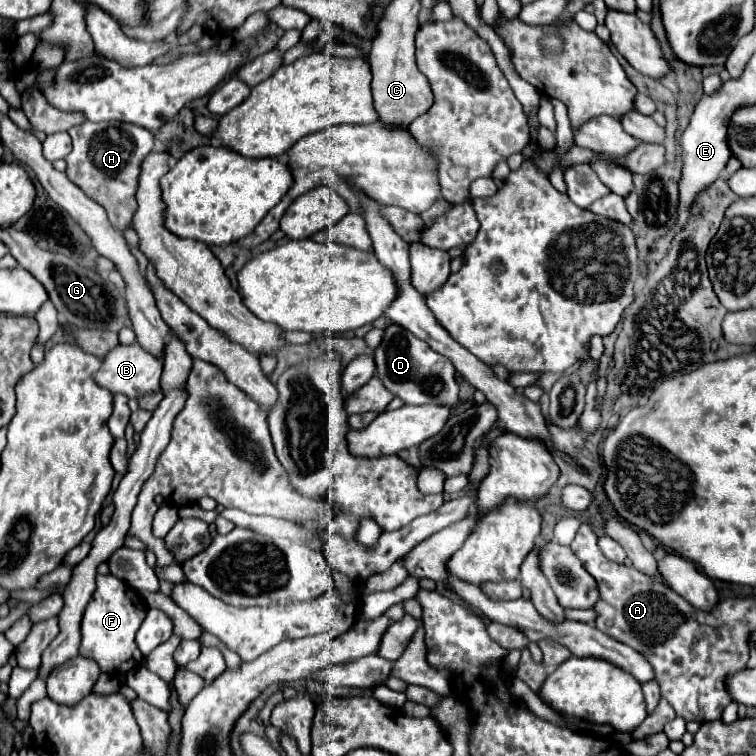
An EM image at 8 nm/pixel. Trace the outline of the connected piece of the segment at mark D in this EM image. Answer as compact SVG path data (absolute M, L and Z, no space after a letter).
M390 324L384 330L384 338L380 346L374 352L376 360L376 376L382 380L382 384L398 398L404 400L404 404L442 404L452 406L460 402L458 396L458 384L454 380L454 366L444 358L442 354L436 354L424 340L416 338L414 334L408 334L402 326Z

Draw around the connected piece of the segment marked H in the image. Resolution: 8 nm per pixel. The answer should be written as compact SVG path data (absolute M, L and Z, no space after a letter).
M86 122L68 130L72 138L72 152L66 156L66 174L104 210L116 230L132 228L132 214L136 212L136 186L140 164L154 150L154 136L150 130L128 122Z

